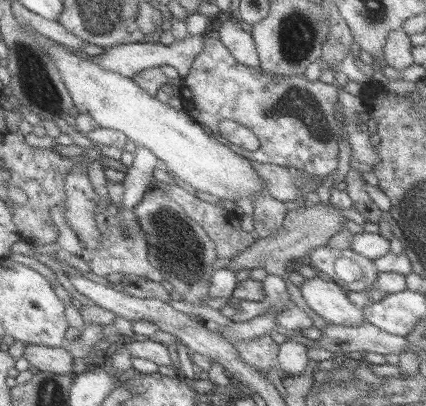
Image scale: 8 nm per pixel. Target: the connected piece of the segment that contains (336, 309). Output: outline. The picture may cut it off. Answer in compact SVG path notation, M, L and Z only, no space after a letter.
M318 275L306 279L299 289L306 305L329 324L352 327L363 322L362 311L350 303L347 292L335 282Z

